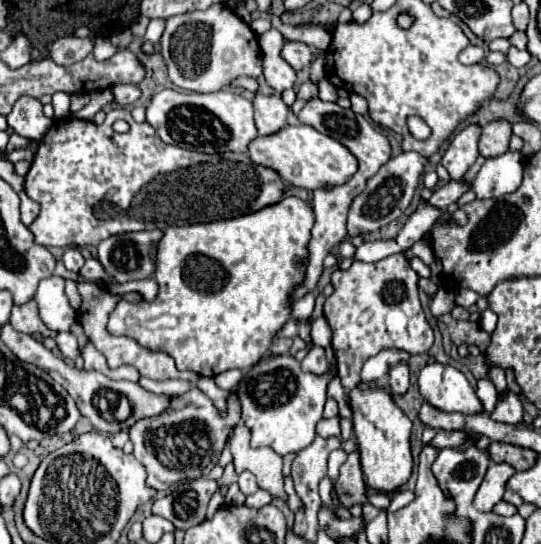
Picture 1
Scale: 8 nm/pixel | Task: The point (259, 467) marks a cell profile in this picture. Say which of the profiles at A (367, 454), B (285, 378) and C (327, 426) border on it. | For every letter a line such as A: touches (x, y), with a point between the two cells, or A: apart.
A: apart
B: touches (259, 446)
C: apart

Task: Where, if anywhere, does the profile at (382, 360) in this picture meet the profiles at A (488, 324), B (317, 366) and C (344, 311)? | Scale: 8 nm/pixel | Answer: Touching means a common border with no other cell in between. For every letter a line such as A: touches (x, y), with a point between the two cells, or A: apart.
A: apart
B: apart
C: touches (381, 351)

